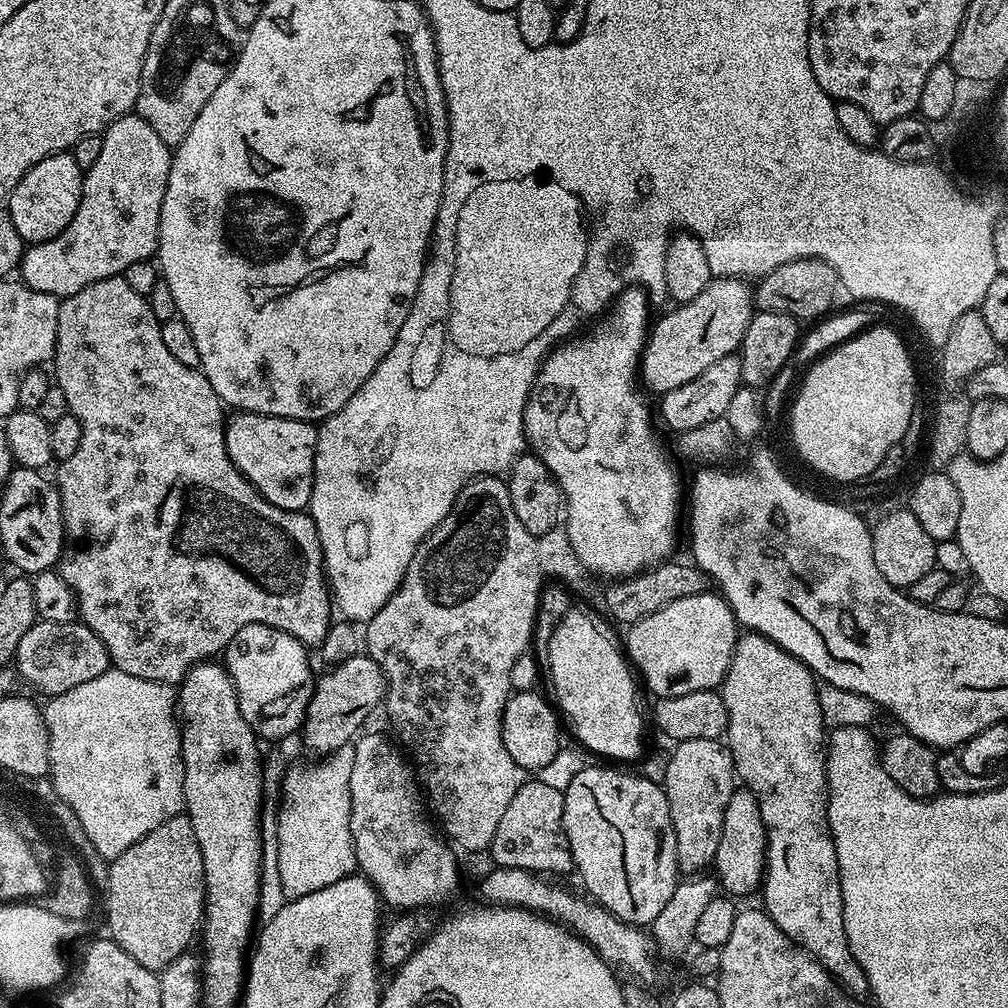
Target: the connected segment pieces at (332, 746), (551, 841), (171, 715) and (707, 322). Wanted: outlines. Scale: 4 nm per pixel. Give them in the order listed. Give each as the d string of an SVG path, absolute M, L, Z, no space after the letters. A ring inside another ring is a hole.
M367 654L350 656L340 664L331 665L331 667L324 671L328 672L322 673L321 676L319 673L319 675L315 677L312 697L310 698L308 709L304 715L302 737L304 736L304 744L306 747L313 748L314 751L320 752L319 754L331 754L345 747L345 745L365 727L365 725L363 726L364 719L366 719L376 707L378 709L381 707L386 685L378 662L374 662L371 656Z
M525 779L498 821L490 853L501 868L525 868L537 874L572 872L574 865L564 833L564 793L544 780Z
M109 670L51 697L43 705L48 727L48 766L58 794L70 804L95 850L111 862L150 830L185 811L184 763L180 757L178 696L173 685Z
M721 276L713 278L690 302L673 307L673 312L668 312L660 321L651 325L644 351L640 357L640 376L644 385L653 388L656 394L663 394L674 390L678 386L686 386L702 370L714 366L718 358L726 358L733 355L739 349L742 338L746 334L746 326L750 326L754 315L754 292L749 281L739 276Z

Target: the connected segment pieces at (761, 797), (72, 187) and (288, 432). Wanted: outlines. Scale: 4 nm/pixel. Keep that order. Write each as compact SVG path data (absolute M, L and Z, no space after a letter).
M748 630L736 641L732 661L718 691L728 711L726 744L732 753L735 775L744 779L741 780L743 787L752 792L760 803L762 822L768 835L762 907L770 919L792 940L812 953L845 989L856 990L852 988L865 987L866 977L856 960L856 953L848 944L844 929L838 854L828 824L826 725L817 687L817 677L797 656L792 656L762 633Z
M56 152L52 156L42 158L28 171L20 184L11 192L6 201L10 218L14 218L14 226L18 234L29 244L41 244L66 230L70 226L70 218L78 210L78 202L82 198L84 172L76 159L68 152Z
M237 411L227 417L224 425L226 454L266 502L274 502L282 510L302 512L312 503L317 431L317 425L307 420Z

